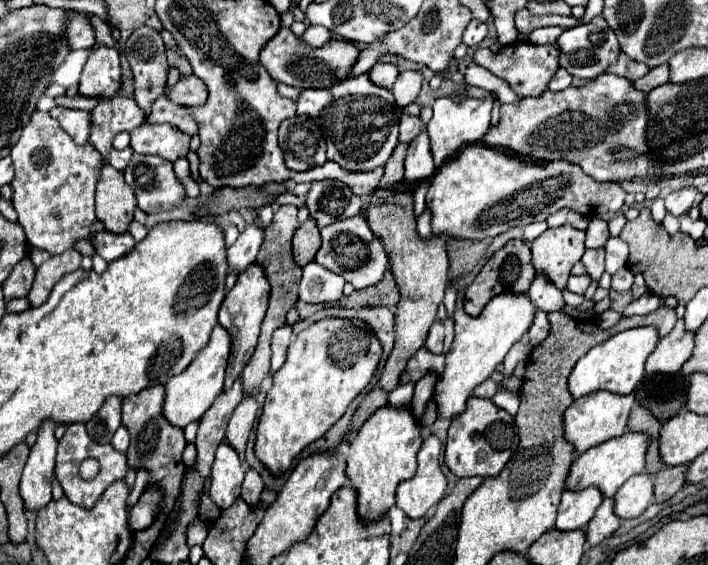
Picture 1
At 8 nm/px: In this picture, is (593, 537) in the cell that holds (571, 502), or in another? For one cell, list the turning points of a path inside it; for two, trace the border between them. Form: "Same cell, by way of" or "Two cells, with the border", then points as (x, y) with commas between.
Two cells, with the border (585, 530), (604, 499)

